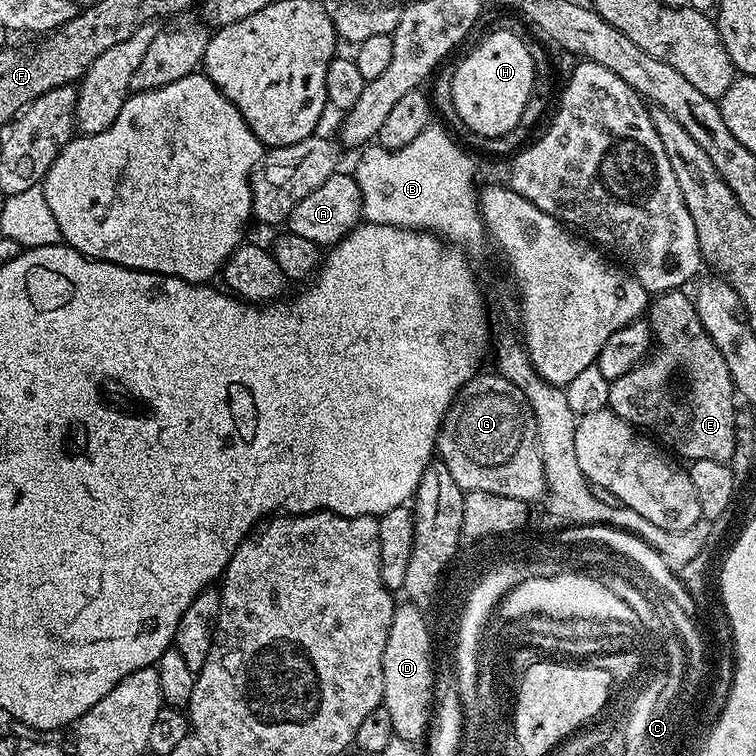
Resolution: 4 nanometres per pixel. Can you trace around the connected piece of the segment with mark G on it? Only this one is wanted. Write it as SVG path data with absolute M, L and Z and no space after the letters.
M495 371L486 372L466 381L452 405L448 407L448 412L440 423L440 435L436 437L439 463L444 464L446 470L450 470L450 478L454 478L454 482L458 482L458 486L465 493L485 492L533 502L532 500L543 497L546 492L544 467L536 441L534 410L526 394L522 394L522 390L514 386L514 382L502 378Z

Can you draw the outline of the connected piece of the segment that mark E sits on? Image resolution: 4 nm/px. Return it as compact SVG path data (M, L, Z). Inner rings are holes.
M684 290L666 292L651 301L646 319L652 325L656 345L635 368L611 381L607 407L633 428L651 434L677 457L685 456L688 462L709 459L728 464L734 454L738 397L732 386L730 370L726 370L726 358L719 353L710 334L706 334L693 297L686 293Z

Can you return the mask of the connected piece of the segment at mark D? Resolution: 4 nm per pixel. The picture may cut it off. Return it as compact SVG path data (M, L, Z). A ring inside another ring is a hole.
M409 602L397 603L390 622L390 634L386 634L386 650L382 654L382 707L390 713L390 723L396 724L394 737L400 742L423 741L426 734L424 716L428 716L430 707L428 636L424 636L424 623L413 611L414 607Z

